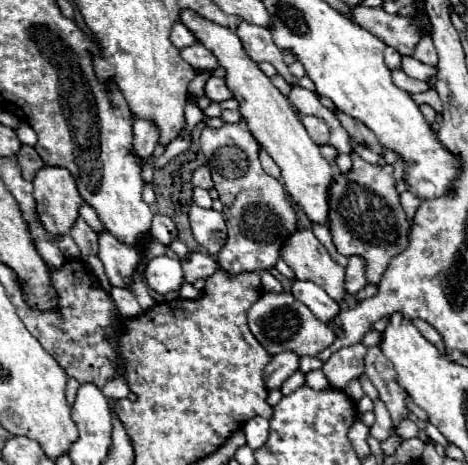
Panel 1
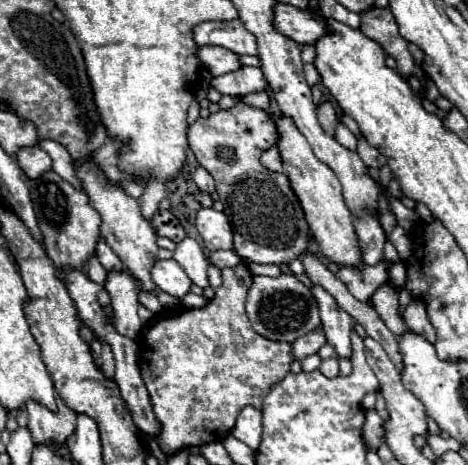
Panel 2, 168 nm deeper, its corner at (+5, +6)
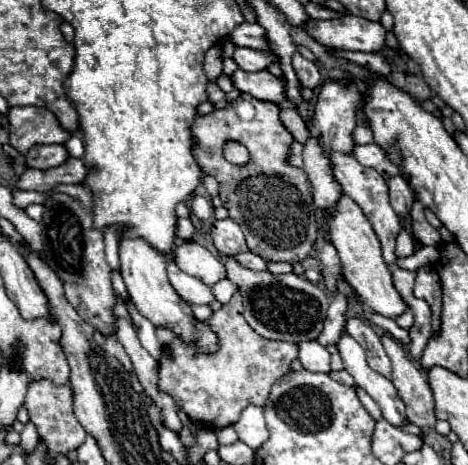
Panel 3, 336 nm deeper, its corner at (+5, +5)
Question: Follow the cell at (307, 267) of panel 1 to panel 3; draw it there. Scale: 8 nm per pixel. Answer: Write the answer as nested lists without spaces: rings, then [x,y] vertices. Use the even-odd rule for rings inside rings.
[[[390,335],[382,337],[382,345],[392,361],[392,383],[398,389],[400,399],[406,403],[408,421],[422,429],[434,429],[438,419],[434,415],[434,397],[426,373],[414,365],[404,347]]]

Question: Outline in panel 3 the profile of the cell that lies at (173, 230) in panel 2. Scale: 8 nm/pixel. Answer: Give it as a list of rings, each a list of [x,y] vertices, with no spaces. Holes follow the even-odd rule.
[[[178,219],[178,237],[190,241],[194,231],[196,231],[196,227],[194,227],[194,223],[190,219]]]

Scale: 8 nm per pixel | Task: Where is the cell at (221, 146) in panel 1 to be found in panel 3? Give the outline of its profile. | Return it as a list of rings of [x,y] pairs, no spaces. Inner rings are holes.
[[[246,93],[240,97],[254,105],[256,117],[242,121],[232,105],[198,117],[192,125],[192,133],[198,139],[194,155],[202,171],[218,179],[222,203],[230,211],[230,219],[242,227],[250,251],[262,255],[266,261],[302,261],[318,239],[318,217],[310,195],[310,181],[304,169],[288,165],[294,139],[280,121],[280,107]],[[228,139],[236,139],[248,149],[250,161],[246,165],[232,165],[224,159],[222,147]]]

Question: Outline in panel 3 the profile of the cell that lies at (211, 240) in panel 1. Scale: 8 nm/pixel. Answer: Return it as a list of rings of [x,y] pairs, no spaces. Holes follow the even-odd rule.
[[[232,219],[216,221],[212,225],[212,239],[214,239],[216,249],[228,257],[248,251],[248,245],[244,241],[244,233]]]

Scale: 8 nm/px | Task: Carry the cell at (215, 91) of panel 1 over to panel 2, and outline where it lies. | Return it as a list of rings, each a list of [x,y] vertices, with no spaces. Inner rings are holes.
[[[242,66],[230,74],[222,74],[210,80],[210,86],[220,94],[228,96],[244,96],[250,92],[266,90],[266,78],[260,66]]]

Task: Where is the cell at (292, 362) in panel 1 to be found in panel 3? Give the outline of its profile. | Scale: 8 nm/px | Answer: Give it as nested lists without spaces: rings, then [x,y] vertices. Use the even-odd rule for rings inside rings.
[[[338,293],[334,297],[330,297],[330,307],[326,313],[326,321],[324,321],[324,331],[318,337],[318,343],[322,343],[324,347],[330,343],[338,343],[338,339],[344,335],[346,331],[346,309],[348,309],[348,295],[346,293]]]

